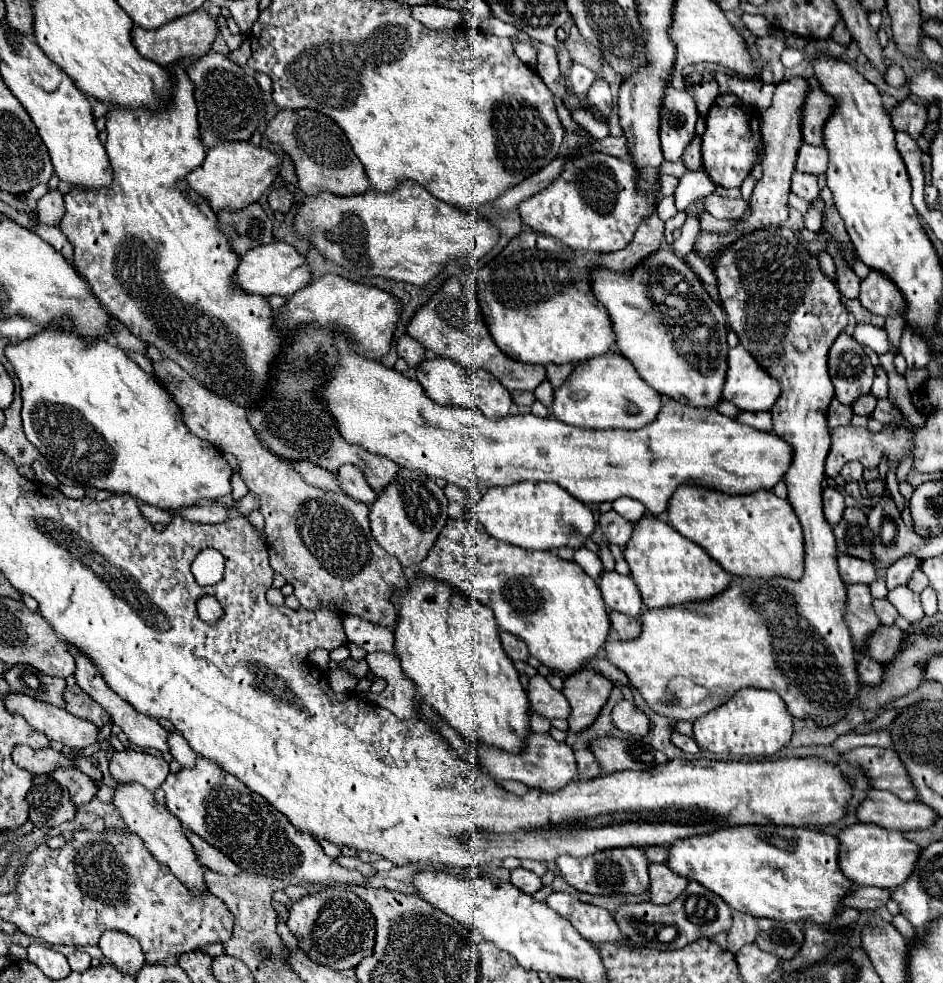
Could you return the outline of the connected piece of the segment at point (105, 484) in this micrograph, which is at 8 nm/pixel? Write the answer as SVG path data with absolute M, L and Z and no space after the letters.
M51 324L29 340L9 344L5 356L21 382L25 436L59 474L85 488L131 494L163 510L179 510L193 506L197 500L215 500L231 492L229 478L233 470L221 452L185 430L169 394L121 348L111 346L107 340L81 338L73 330L61 330Z

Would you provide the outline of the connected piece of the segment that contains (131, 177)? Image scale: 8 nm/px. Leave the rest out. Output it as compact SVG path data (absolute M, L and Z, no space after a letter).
M177 64L171 70L171 94L167 96L165 104L161 110L149 110L149 108L137 108L137 110L129 110L129 108L121 108L121 106L111 106L107 118L107 154L109 154L109 162L113 168L113 182L107 188L81 188L81 186L71 186L71 190L63 196L65 200L65 216L59 224L61 232L67 236L67 240L73 244L75 248L75 266L81 272L81 276L87 280L91 292L97 296L97 300L107 306L107 310L119 318L137 338L141 338L147 344L155 344L159 348L159 352L171 360L175 360L179 366L183 366L185 370L189 370L201 384L205 384L211 392L221 394L225 398L229 398L231 402L239 404L239 406L249 406L251 402L255 402L257 398L261 398L263 390L265 390L265 382L270 378L271 360L281 352L281 344L283 344L283 334L277 332L273 328L273 314L269 310L269 304L263 296L249 296L243 294L241 290L233 290L231 288L231 276L237 268L239 256L231 252L227 238L219 232L217 228L217 218L215 214L209 210L209 206L205 202L201 202L201 198L197 198L195 192L191 192L185 186L185 176L189 172L193 172L197 166L203 164L205 160L205 148L201 144L199 138L199 124L197 124L197 104L195 104L195 96L193 96L193 84L189 82L187 76L187 68L183 64Z

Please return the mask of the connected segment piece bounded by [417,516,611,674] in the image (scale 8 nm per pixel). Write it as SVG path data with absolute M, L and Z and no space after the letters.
M471 516L461 520L447 520L441 534L437 536L433 548L429 550L427 558L417 566L417 574L429 574L437 580L449 582L471 600L489 606L495 612L495 622L499 630L511 632L513 636L521 638L531 656L535 656L541 664L573 674L581 666L587 664L589 658L595 656L599 648L605 646L611 630L611 622L601 598L601 592L593 578L589 578L581 566L571 560L559 558L555 552L549 550L525 550L513 544L499 542L491 538L485 528Z

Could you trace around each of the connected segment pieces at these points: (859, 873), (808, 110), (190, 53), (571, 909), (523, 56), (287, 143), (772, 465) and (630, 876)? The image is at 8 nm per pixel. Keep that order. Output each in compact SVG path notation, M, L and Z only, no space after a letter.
M853 824L849 828L841 828L837 840L839 840L839 868L857 886L895 888L903 884L911 874L921 850L917 844L905 840L899 830L885 830L873 824Z
M809 88L809 94L805 98L805 106L801 112L801 134L803 142L811 146L823 146L823 124L829 118L829 112L833 110L833 100L827 98L819 88Z
M195 10L191 14L179 16L175 20L171 20L169 24L163 24L157 30L143 30L143 28L133 28L131 32L131 40L133 46L137 48L137 52L159 64L161 68L167 68L169 64L177 62L177 60L185 60L185 58L199 58L203 54L207 54L211 50L211 42L215 40L217 34L217 26L215 26L215 18L211 18L207 12L203 10Z
M553 892L547 896L547 906L553 908L557 914L567 918L573 928L589 942L601 944L601 942L621 942L629 944L623 934L619 932L613 916L599 906L591 906L585 902L579 902L571 894Z
M515 42L515 44L513 44L513 48L515 48L515 54L519 56L519 60L521 60L521 62L525 62L525 64L527 64L527 66L531 66L531 68L535 68L535 66L537 66L537 50L535 50L535 48L531 48L531 44Z
M279 110L273 120L269 120L265 132L263 132L271 144L279 146L295 164L297 174L297 186L305 194L317 194L317 192L333 192L337 196L351 196L361 194L369 190L367 174L357 162L357 156L353 154L343 130L323 114L315 110Z
M336 336L335 345L341 350L341 360L321 396L335 416L341 436L351 444L365 446L373 454L391 458L399 466L423 470L429 478L443 478L459 488L509 486L525 480L553 482L585 504L615 502L627 496L639 500L647 512L661 514L675 488L683 482L695 482L727 494L749 494L759 488L771 490L791 464L791 446L779 436L743 426L719 414L715 408L687 406L669 398L649 426L636 430L573 428L551 416L537 418L533 414L509 414L501 420L489 420L473 408L435 404L425 396L417 380L409 380L393 368L385 368L381 362L353 354L341 336Z
M613 848L597 852L589 858L573 858L573 856L559 856L555 860L557 868L561 870L561 876L571 884L575 890L589 892L589 894L637 894L647 890L649 886L649 874L647 864L641 848Z

